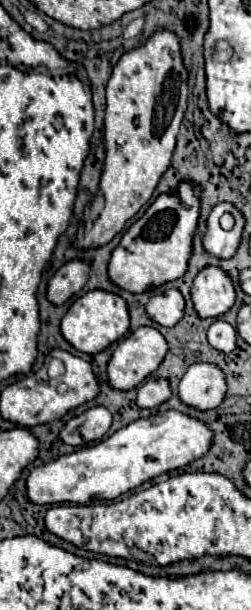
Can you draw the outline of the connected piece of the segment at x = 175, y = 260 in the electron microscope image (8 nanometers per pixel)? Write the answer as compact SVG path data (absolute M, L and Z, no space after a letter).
M180 180L174 194L170 196L160 194L148 206L144 216L126 230L120 244L112 252L108 264L110 280L124 290L146 292L184 276L188 260L192 256L192 238L198 228L198 218L200 218L198 184L192 180Z

